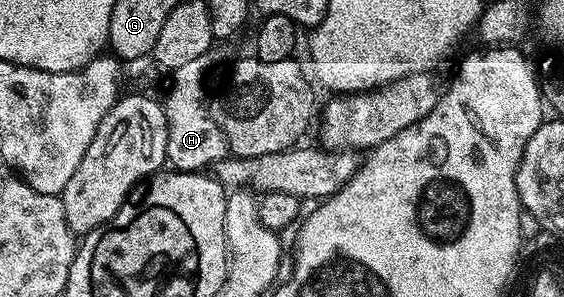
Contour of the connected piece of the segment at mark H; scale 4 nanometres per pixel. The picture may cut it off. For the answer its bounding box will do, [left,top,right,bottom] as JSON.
[164,55,228,172]

